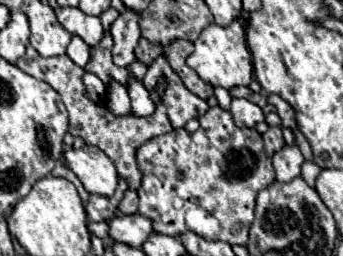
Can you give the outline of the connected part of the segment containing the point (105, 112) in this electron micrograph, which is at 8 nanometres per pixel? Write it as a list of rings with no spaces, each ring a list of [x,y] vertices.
[[[32,46],[26,48],[26,54],[24,58],[20,58],[20,62],[16,62],[16,66],[26,72],[28,76],[32,78],[38,78],[46,84],[50,84],[62,98],[68,114],[70,114],[70,134],[72,136],[80,136],[88,146],[96,146],[100,148],[110,160],[112,164],[116,166],[118,174],[122,178],[128,180],[128,186],[134,190],[140,186],[140,180],[142,180],[142,174],[138,170],[138,164],[136,164],[136,150],[152,140],[154,136],[160,136],[164,132],[170,132],[172,126],[168,122],[168,116],[166,116],[166,110],[164,106],[160,104],[160,92],[164,88],[164,82],[160,82],[158,90],[152,92],[152,100],[156,102],[156,112],[154,116],[150,118],[136,118],[136,116],[122,116],[122,118],[116,118],[108,108],[106,104],[94,104],[86,92],[84,92],[84,84],[82,84],[82,74],[84,74],[84,68],[76,66],[66,54],[62,56],[52,56],[52,58],[44,58],[40,56]]]

